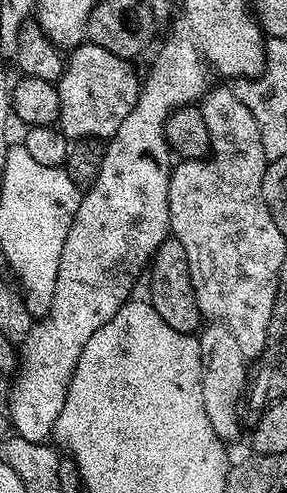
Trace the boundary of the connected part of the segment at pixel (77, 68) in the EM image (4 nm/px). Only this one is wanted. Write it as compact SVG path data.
M82 41L68 52L64 71L56 81L59 130L66 139L99 139L107 141L119 129L123 117L131 113L137 100L139 75L126 60L99 45Z

